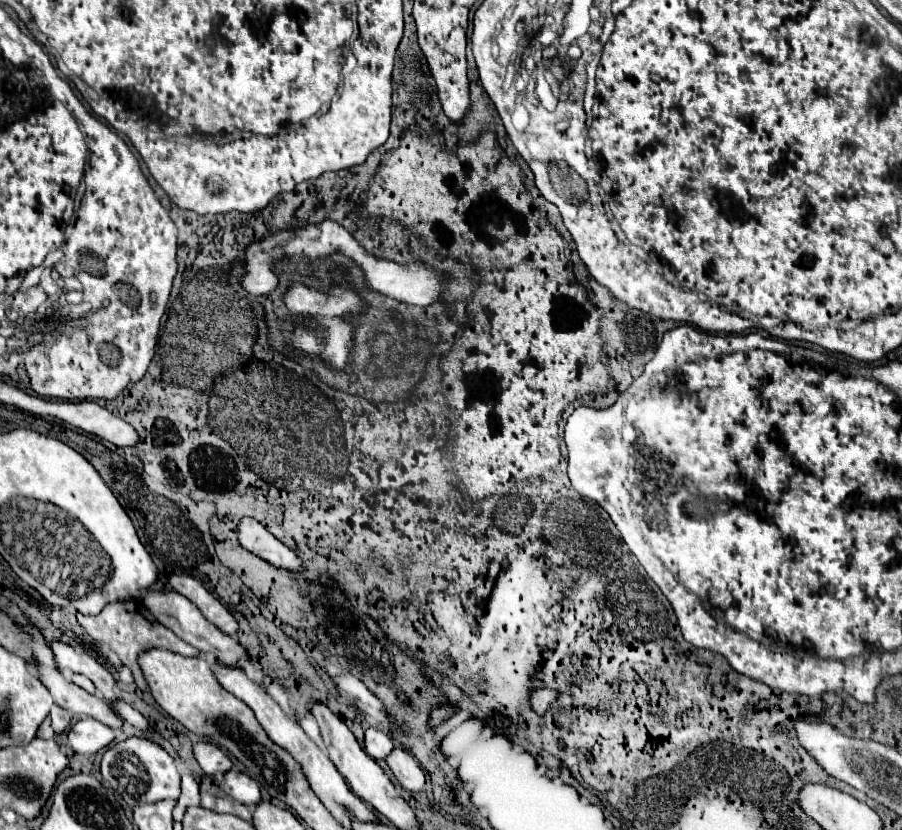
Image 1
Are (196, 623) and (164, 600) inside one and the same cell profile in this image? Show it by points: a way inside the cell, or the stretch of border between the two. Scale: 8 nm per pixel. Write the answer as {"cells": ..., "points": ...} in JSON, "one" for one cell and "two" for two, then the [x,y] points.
{"cells":"one","points":[[179,612]]}

